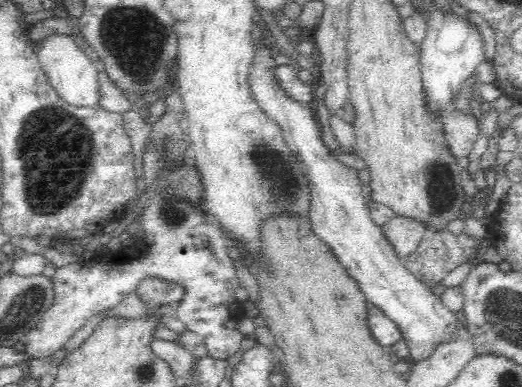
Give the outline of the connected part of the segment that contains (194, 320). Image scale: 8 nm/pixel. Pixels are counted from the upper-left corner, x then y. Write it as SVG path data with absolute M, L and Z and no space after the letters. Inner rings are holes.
M151 196L142 214L136 216L125 229L129 232L134 243L129 247L118 247L112 255L90 258L84 262L69 263L57 267L51 277L55 299L52 306L44 312L38 324L21 339L24 343L24 354L28 359L49 358L61 350L67 341L85 326L88 319L114 308L128 294L134 292L138 283L146 276L154 276L171 280L185 288L185 295L175 306L178 320L181 320L188 330L200 336L206 342L208 355L211 358L227 361L241 348L243 334L239 330L239 320L243 316L242 302L235 297L236 289L240 286L236 268L228 256L227 243L216 224L208 223L196 207L190 203L176 199L160 199Z

